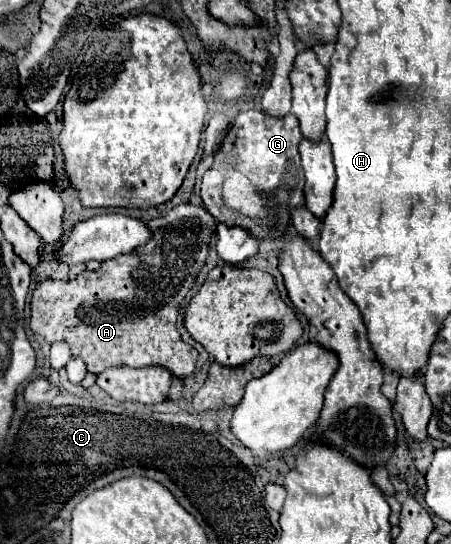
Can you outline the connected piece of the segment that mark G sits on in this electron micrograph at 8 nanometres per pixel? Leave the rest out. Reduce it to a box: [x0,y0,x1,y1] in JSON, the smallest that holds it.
[200,113,304,239]

